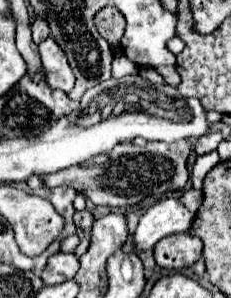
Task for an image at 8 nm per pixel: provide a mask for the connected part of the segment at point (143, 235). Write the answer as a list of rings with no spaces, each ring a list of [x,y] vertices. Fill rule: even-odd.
[[[161,199],[139,219],[135,231],[135,251],[151,251],[159,239],[189,231],[191,223],[193,215],[179,199]]]

